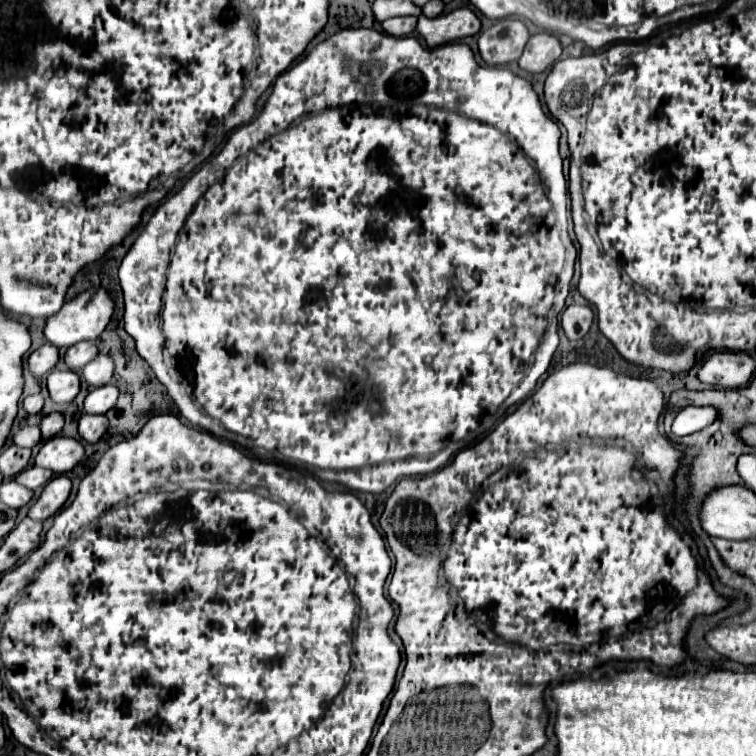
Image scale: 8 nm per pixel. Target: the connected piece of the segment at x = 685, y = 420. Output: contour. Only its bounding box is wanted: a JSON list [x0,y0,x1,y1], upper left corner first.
[672,406,720,436]

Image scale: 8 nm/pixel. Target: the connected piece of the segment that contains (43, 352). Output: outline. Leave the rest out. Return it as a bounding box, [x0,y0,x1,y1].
[28,342,58,378]

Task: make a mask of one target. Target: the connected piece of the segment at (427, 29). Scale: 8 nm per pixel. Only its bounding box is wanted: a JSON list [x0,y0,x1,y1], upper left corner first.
[416,6,480,46]

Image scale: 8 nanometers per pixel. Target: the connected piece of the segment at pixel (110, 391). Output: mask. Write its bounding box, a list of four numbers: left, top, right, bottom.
[84,384,118,414]

